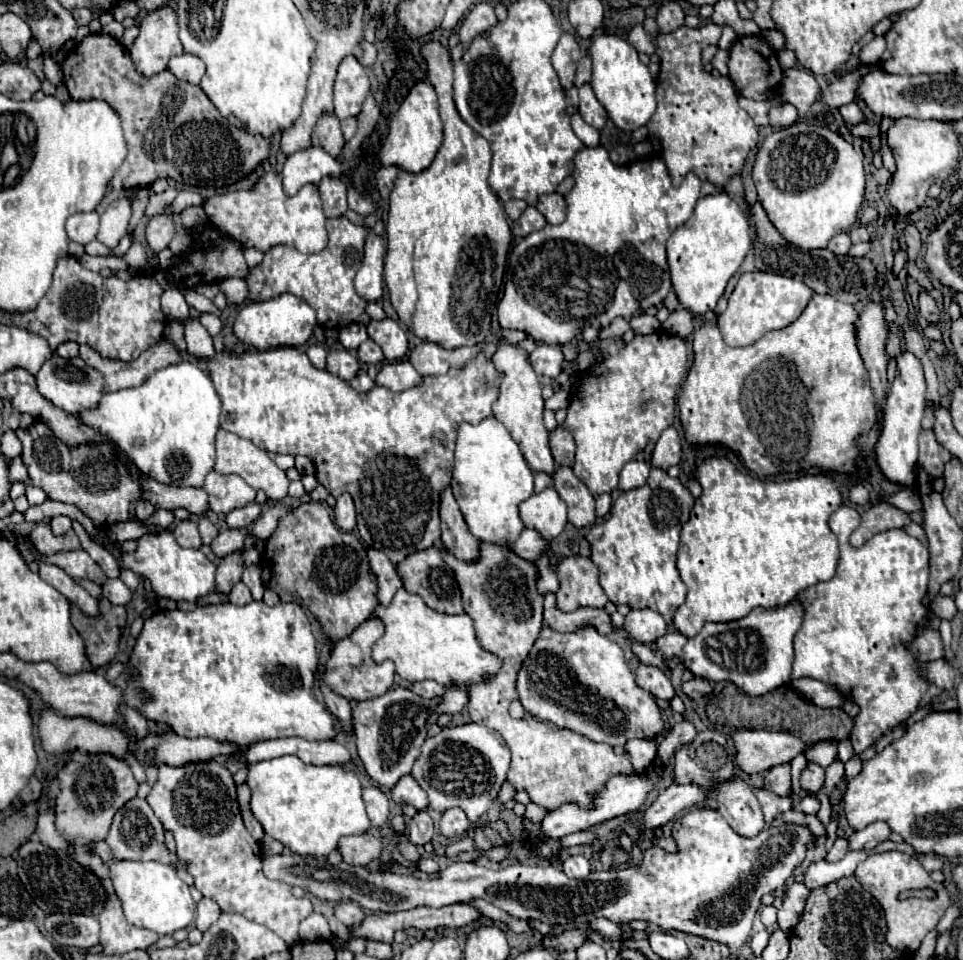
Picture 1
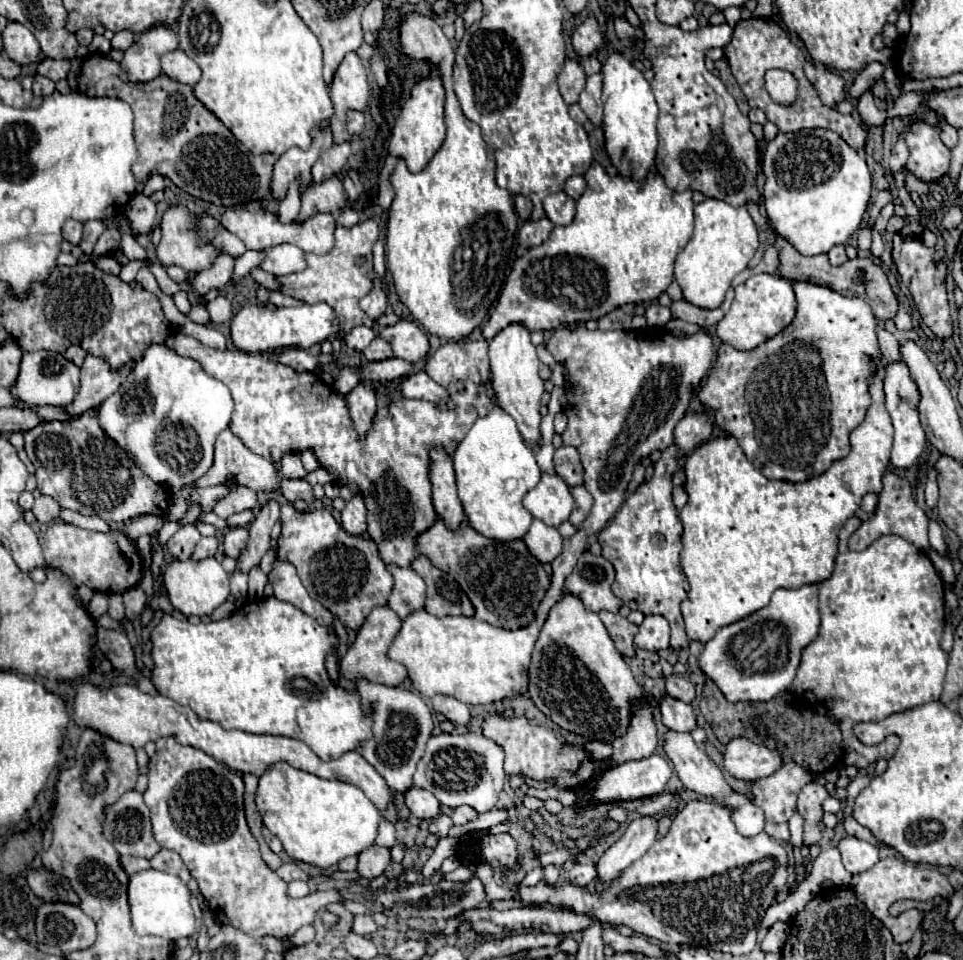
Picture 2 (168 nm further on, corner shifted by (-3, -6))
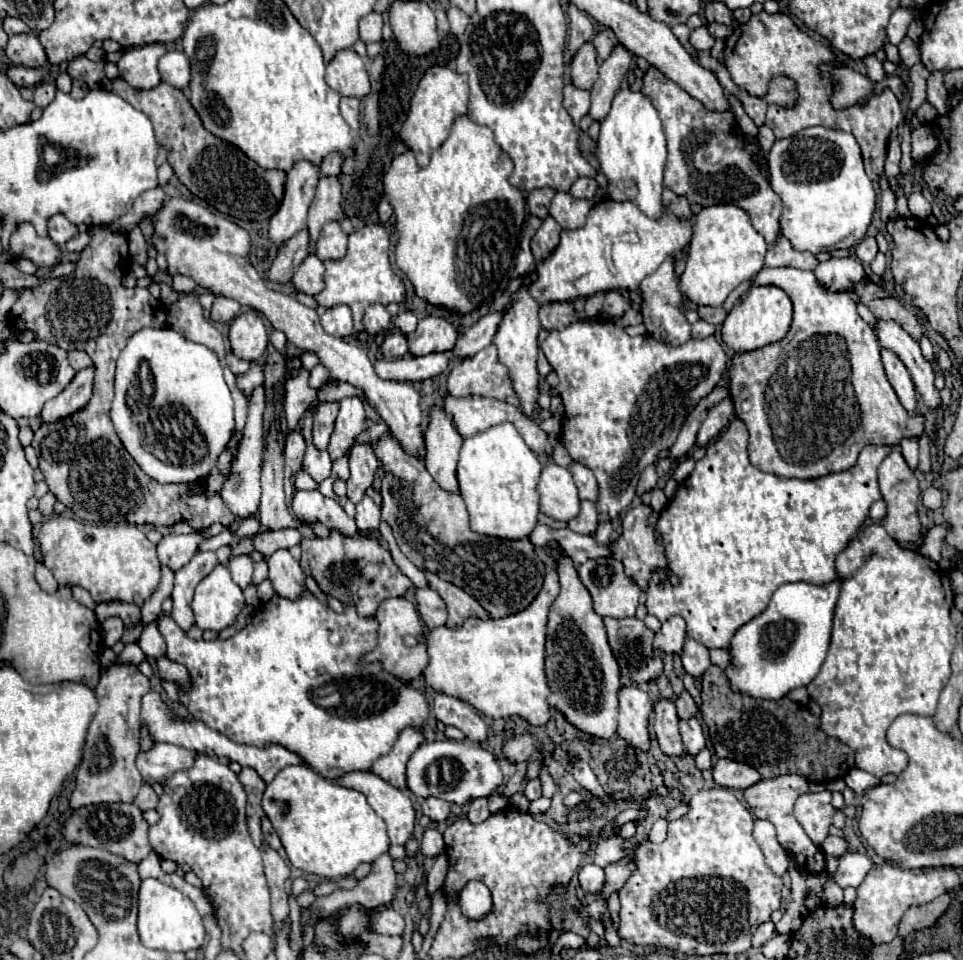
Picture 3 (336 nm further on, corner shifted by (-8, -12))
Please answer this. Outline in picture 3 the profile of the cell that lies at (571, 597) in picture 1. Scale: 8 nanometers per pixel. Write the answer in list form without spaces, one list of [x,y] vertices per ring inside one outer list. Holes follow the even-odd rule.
[[[598,557],[598,559],[588,559],[586,563],[582,563],[578,567],[580,579],[586,585],[586,589],[590,591],[592,599],[594,599],[594,611],[600,617],[616,617],[616,619],[624,619],[624,617],[634,617],[634,611],[638,607],[638,599],[640,599],[640,587],[634,583],[634,579],[630,579],[624,573],[624,565],[612,557]]]

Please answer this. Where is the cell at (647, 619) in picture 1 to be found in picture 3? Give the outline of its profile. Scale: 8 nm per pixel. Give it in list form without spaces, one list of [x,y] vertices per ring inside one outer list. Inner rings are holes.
[[[670,617],[654,637],[654,649],[664,653],[682,653],[686,641],[686,623],[682,617]]]

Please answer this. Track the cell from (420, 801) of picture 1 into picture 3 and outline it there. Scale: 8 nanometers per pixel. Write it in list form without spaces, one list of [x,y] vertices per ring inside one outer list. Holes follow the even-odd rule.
[[[428,797],[422,803],[422,811],[424,815],[428,815],[432,821],[440,823],[446,821],[450,817],[450,803],[446,803],[444,799],[436,799],[436,797]]]

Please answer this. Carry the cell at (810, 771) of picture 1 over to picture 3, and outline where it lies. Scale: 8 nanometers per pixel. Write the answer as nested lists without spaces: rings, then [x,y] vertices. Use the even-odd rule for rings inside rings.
[[[830,791],[820,793],[806,793],[800,795],[794,805],[794,817],[804,827],[806,835],[816,843],[822,845],[822,841],[828,835],[828,829],[832,825],[834,807],[830,803],[832,795]]]

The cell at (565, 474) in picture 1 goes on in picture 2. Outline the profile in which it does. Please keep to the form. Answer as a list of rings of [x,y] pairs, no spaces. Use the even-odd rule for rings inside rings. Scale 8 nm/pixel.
[[[583,485],[571,487],[569,491],[571,491],[573,499],[575,499],[575,509],[573,509],[573,513],[571,513],[569,521],[571,521],[571,525],[581,527],[581,523],[583,523],[583,521],[589,517],[589,513],[591,513],[593,497],[591,497],[591,493],[589,493],[589,491],[587,491]]]

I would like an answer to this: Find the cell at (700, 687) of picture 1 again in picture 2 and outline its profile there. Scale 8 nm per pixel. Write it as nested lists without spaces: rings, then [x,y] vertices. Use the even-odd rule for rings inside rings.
[[[669,675],[665,677],[665,687],[667,687],[667,693],[675,699],[681,699],[685,703],[691,703],[695,699],[695,685],[685,681],[683,677],[679,675]]]

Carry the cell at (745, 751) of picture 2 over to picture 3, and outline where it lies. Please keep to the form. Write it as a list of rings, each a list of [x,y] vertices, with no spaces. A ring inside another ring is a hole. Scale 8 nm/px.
[[[720,759],[712,767],[712,775],[720,787],[728,787],[728,789],[748,789],[762,779],[754,767],[736,763],[732,759]]]

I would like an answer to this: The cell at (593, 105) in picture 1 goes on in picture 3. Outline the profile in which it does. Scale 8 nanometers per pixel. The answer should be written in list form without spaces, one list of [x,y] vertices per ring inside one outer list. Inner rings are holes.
[[[616,43],[610,57],[600,65],[600,75],[592,87],[592,107],[588,113],[592,119],[602,121],[606,117],[614,95],[622,87],[630,63],[632,63],[630,51],[622,43]]]

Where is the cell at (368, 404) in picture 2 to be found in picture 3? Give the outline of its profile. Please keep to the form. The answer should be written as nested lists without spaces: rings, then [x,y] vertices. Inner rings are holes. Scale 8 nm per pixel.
[[[354,445],[350,453],[350,477],[346,493],[352,503],[358,503],[366,495],[366,489],[372,485],[376,469],[378,459],[374,457],[372,445]]]

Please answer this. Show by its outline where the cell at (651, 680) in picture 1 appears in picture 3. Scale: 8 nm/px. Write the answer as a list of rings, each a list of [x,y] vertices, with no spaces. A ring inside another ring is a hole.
[[[696,717],[680,723],[680,735],[682,735],[682,743],[684,743],[684,747],[686,747],[686,753],[692,755],[692,757],[694,757],[700,749],[704,749],[704,745],[706,745],[702,725],[700,725],[700,721],[698,721]]]

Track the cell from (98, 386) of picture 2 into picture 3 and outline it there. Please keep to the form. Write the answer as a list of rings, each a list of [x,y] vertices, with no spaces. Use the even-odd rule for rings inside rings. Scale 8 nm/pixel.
[[[82,369],[74,375],[74,379],[68,383],[68,387],[56,395],[54,399],[50,399],[44,409],[42,409],[42,423],[52,423],[58,421],[66,415],[76,413],[78,409],[82,409],[88,399],[90,399],[90,391],[92,391],[92,379],[94,379],[94,369]]]

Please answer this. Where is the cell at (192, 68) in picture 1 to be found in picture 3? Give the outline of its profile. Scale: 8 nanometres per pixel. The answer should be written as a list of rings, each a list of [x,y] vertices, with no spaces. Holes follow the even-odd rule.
[[[168,51],[158,61],[158,71],[162,81],[168,85],[186,91],[190,83],[190,63],[182,51]]]

